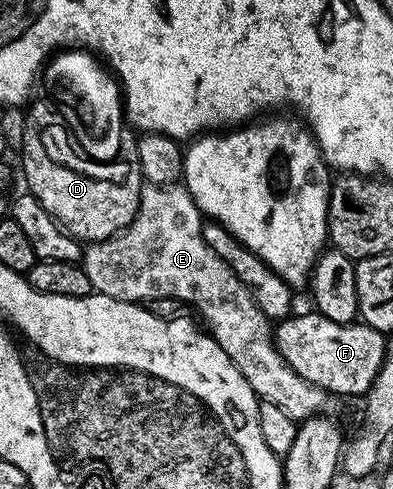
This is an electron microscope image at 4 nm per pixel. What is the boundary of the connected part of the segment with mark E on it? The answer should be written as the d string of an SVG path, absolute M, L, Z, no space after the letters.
M154 184L142 187L139 210L128 226L122 232L116 232L111 238L90 243L83 252L83 267L87 278L91 278L91 286L94 293L102 296L110 296L116 300L128 300L130 302L149 302L145 300L182 300L193 308L201 311L201 316L206 320L207 331L213 337L213 341L222 348L235 362L239 374L247 378L251 390L257 396L258 401L266 400L275 402L279 410L284 410L293 420L298 422L310 420L313 416L324 413L327 393L317 384L309 384L279 354L277 344L273 341L273 328L270 320L263 314L263 310L255 302L255 298L231 274L231 266L203 242L203 230L201 225L203 217L197 203L191 198L191 194L183 186L170 186L160 188Z

